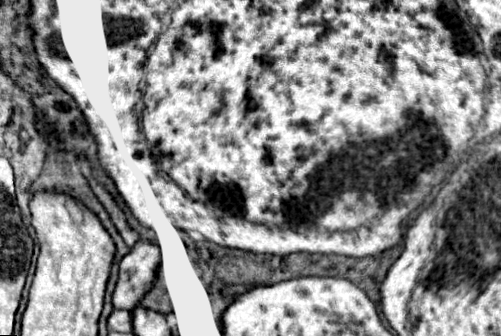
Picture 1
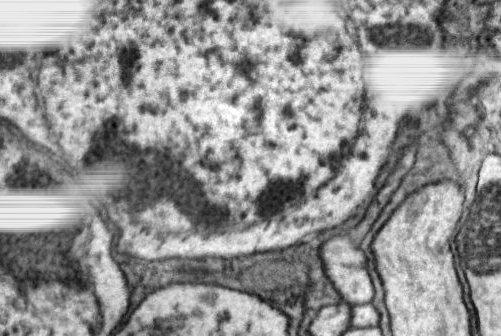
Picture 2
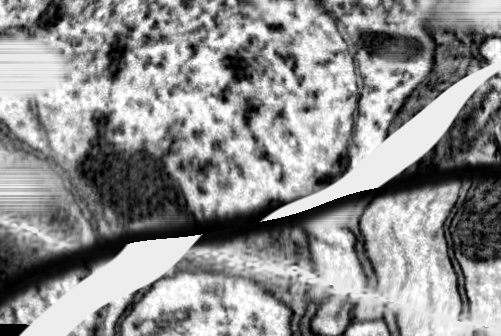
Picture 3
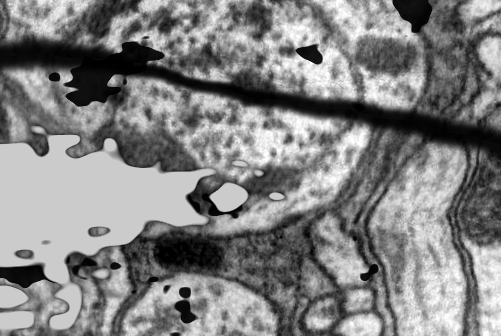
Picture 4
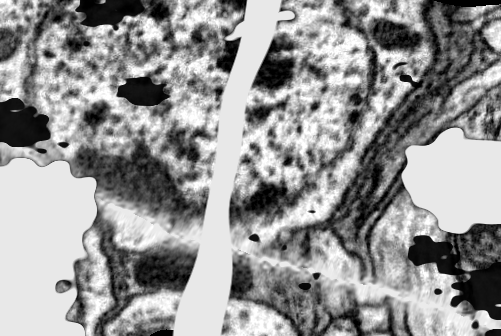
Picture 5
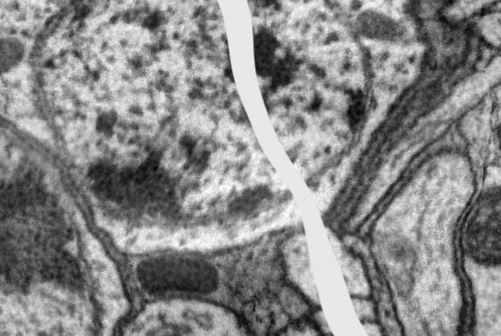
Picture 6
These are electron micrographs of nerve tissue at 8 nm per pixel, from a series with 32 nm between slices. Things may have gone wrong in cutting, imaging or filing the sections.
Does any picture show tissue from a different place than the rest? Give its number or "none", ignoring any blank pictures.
none

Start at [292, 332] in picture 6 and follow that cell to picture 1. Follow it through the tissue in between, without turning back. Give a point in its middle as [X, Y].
[151, 329]

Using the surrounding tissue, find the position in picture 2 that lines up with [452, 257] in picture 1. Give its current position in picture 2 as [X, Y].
[63, 263]

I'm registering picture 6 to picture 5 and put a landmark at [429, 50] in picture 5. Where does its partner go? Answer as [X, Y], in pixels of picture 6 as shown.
[429, 46]

